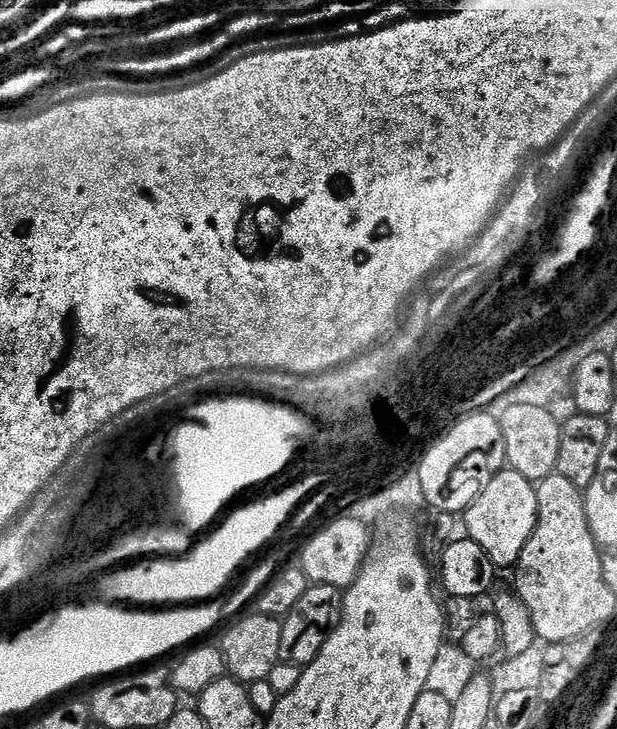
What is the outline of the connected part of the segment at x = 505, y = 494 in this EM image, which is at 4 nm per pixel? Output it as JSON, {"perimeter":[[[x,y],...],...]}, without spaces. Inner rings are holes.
{"perimeter":[[[511,470],[499,472],[462,513],[464,528],[468,531],[465,532],[467,539],[478,542],[478,546],[486,550],[488,557],[500,570],[511,569],[520,561],[522,550],[536,529],[537,518],[536,484]]]}

